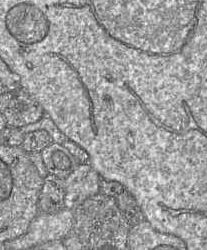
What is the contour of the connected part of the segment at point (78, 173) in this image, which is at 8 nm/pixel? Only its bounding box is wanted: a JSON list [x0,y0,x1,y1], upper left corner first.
[64,164,101,210]

